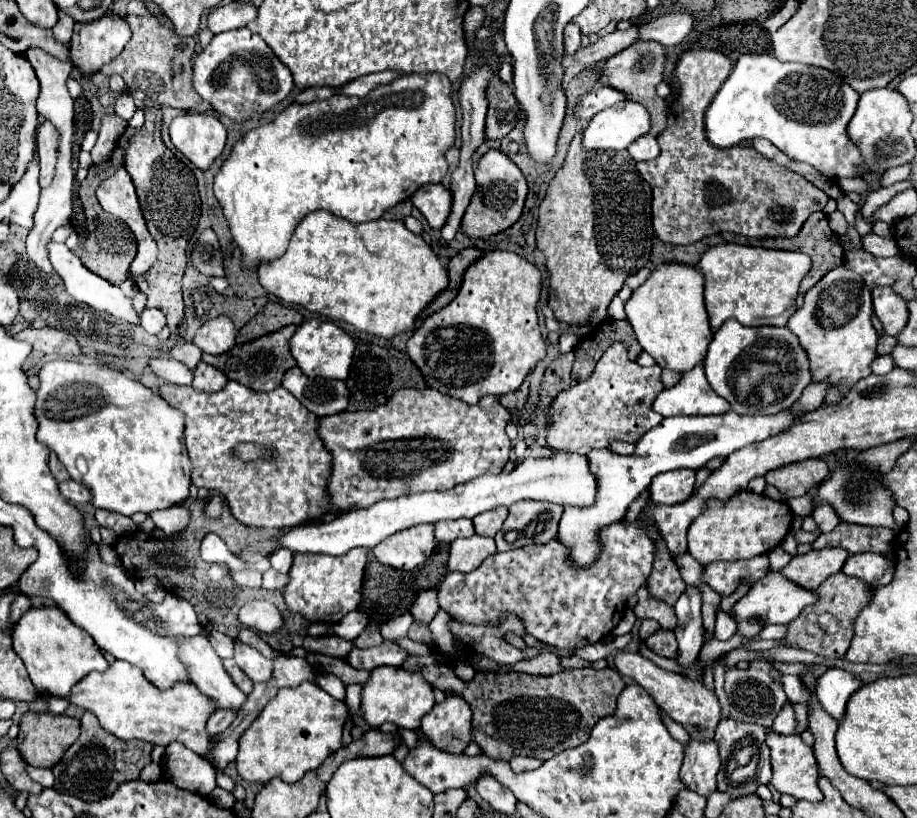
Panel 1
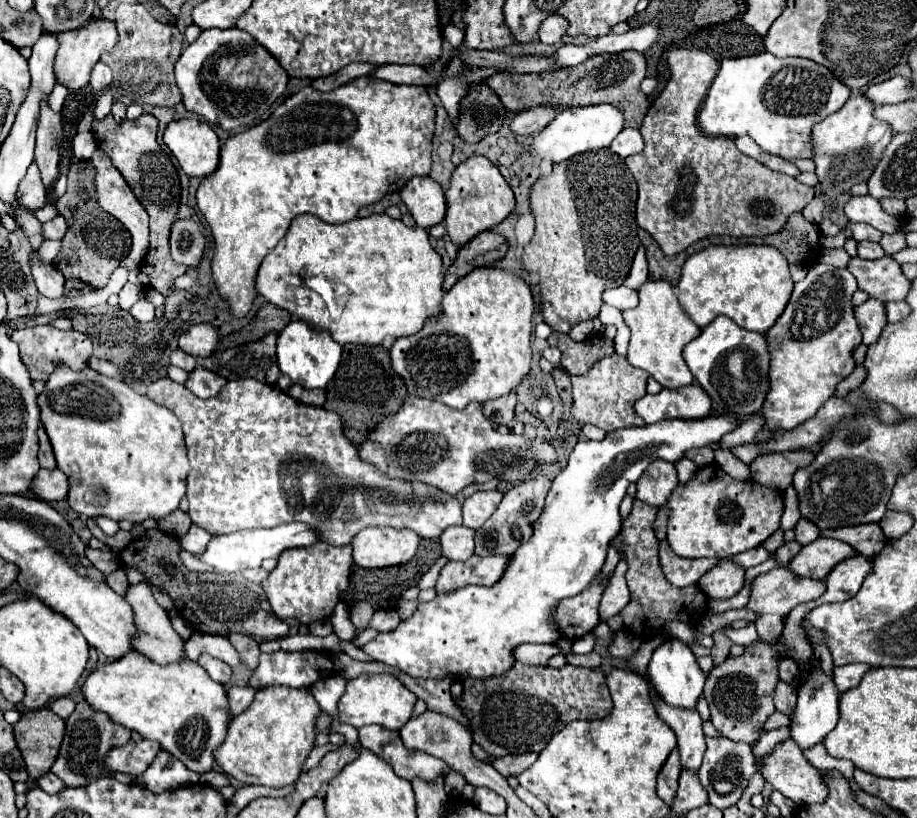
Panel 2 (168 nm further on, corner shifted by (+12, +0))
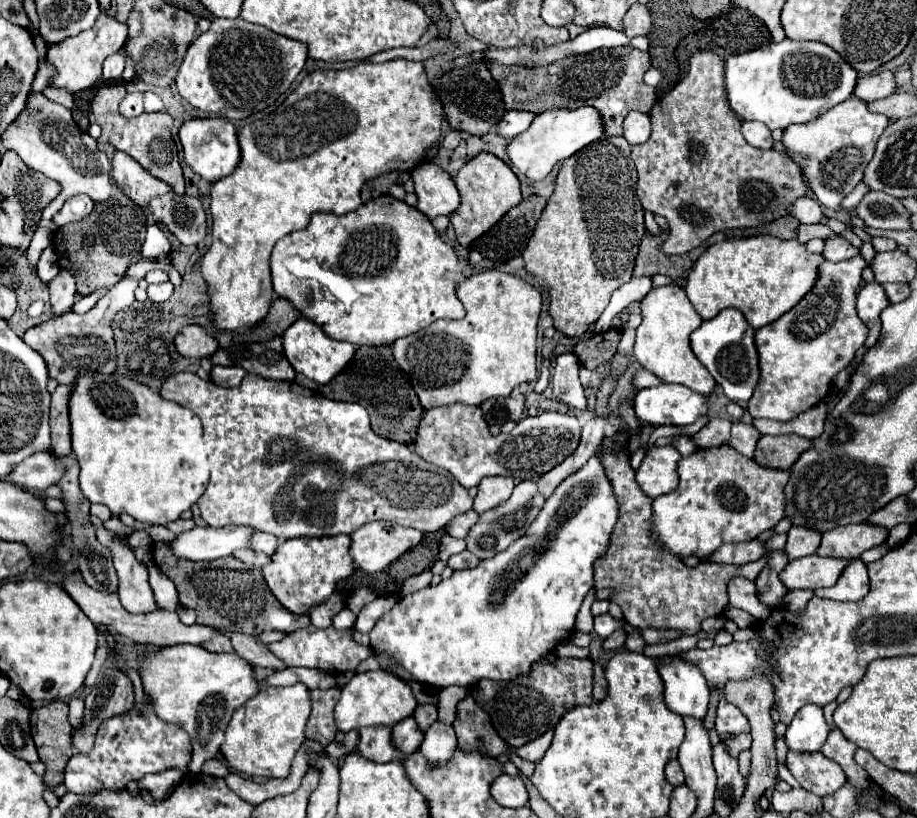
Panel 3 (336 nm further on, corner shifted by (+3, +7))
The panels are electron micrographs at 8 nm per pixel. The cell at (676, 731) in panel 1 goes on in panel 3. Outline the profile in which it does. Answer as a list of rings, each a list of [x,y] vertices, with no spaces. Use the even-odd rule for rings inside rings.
[[[676,759],[668,761],[668,765],[666,765],[666,779],[668,779],[670,785],[674,785],[674,787],[678,787],[678,785],[684,783],[684,775],[682,775],[680,763],[678,763]]]

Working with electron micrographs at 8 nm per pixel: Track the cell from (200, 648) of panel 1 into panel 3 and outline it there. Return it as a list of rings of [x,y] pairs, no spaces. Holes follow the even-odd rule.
[[[96,521],[96,537],[102,545],[106,545],[112,551],[114,567],[120,577],[118,595],[122,601],[122,607],[128,613],[150,613],[160,609],[154,593],[148,583],[148,573],[142,563],[136,561],[134,551],[118,541],[114,541],[112,531],[102,527],[102,521]]]

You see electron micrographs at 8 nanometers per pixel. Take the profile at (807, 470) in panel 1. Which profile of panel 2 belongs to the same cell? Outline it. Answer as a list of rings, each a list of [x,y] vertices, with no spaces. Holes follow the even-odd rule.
[[[809,450],[761,454],[749,464],[751,478],[763,486],[769,486],[775,490],[785,490],[787,486],[791,486],[795,470],[811,464],[813,458],[815,456]]]

